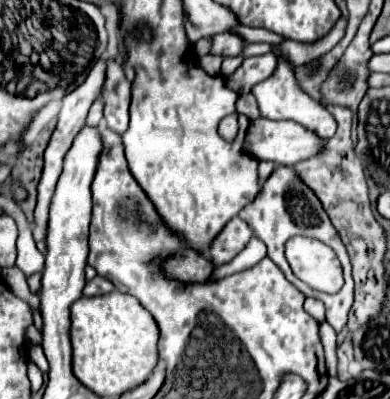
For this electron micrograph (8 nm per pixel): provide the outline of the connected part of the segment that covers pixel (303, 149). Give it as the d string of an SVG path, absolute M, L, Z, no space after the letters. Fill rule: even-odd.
M264 118L250 122L246 138L244 138L244 146L242 146L242 152L252 156L254 160L274 162L278 166L292 166L294 162L314 156L318 150L320 150L320 138L304 130L296 122L274 122L274 120L264 120Z

